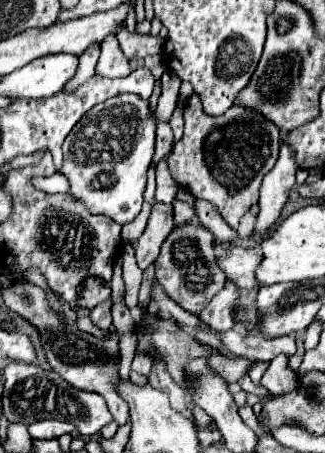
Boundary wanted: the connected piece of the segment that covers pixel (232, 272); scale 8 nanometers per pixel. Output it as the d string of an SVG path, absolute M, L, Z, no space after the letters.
M233 246L217 256L217 266L225 272L225 278L237 284L239 288L259 288L255 280L255 268L261 262L261 254L255 248Z

